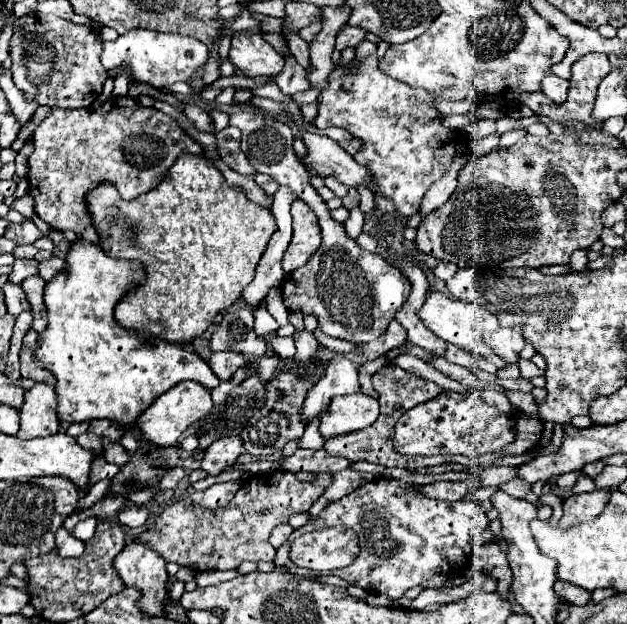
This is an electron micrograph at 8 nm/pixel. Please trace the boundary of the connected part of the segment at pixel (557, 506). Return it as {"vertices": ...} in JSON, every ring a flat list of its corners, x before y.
{"vertices":[[542,494,539,497,539,501,542,504,549,505,550,507,553,508,553,513,552,517,548,519,548,523,554,527,558,521,560,521,560,517,563,515,563,509,562,509,562,504,563,502,560,500,559,497,557,497,554,494]]}

